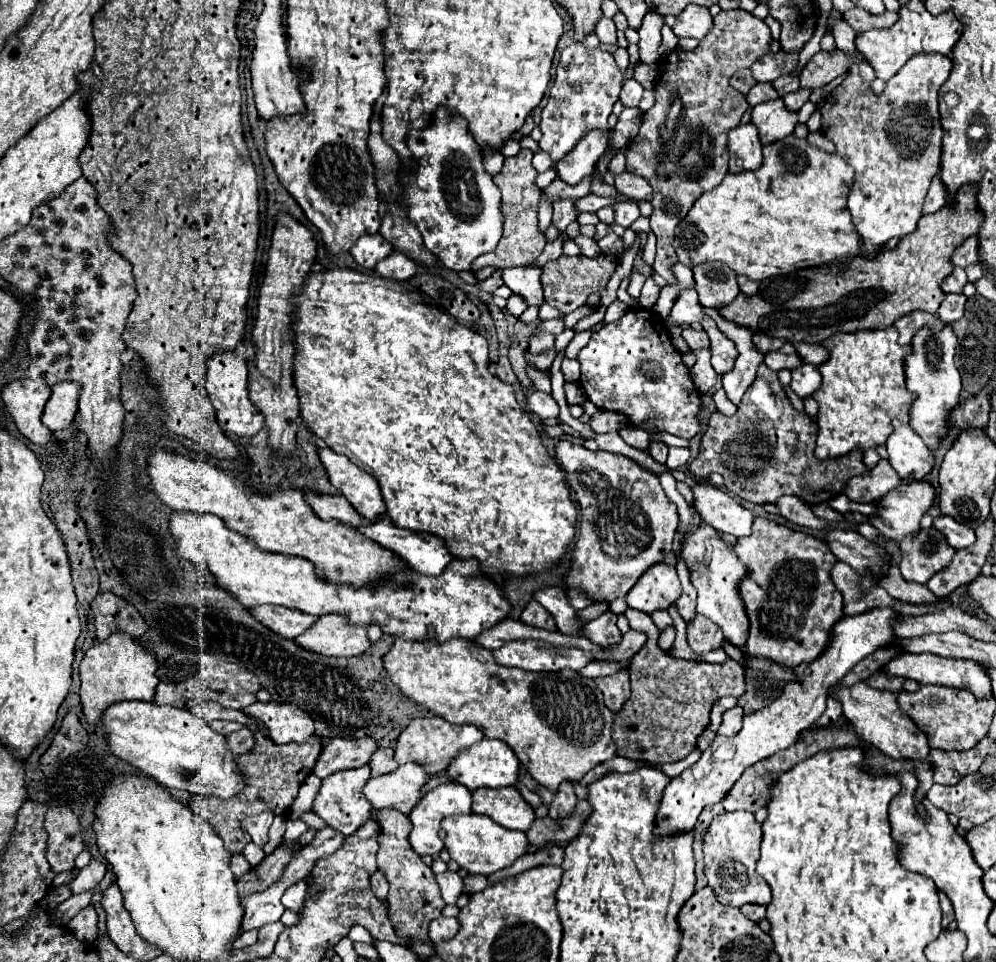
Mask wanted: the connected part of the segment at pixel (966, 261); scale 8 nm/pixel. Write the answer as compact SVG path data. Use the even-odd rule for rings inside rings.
M968 237L958 249L956 255L952 255L952 261L956 267L968 267L972 263L978 263L978 239Z

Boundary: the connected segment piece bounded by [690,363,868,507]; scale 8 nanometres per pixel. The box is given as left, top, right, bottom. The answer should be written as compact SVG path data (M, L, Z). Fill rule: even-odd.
M762 363L752 387L742 397L738 411L732 417L718 411L712 413L708 431L700 443L700 453L690 463L690 473L696 477L720 473L730 493L756 505L776 503L782 495L794 495L814 507L840 495L850 477L868 473L860 449L850 451L838 461L820 461L814 457L814 439L816 423L790 405L786 391L778 381L778 373Z

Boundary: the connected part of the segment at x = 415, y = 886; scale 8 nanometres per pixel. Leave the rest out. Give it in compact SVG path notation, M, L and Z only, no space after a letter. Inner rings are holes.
M380 809L376 813L376 823L380 827L380 849L378 849L378 869L386 875L390 883L388 891L388 905L390 905L390 917L396 925L396 931L400 931L402 937L410 939L422 939L428 941L428 925L432 919L440 917L440 909L446 905L440 897L434 873L428 865L422 863L420 857L416 857L408 845L408 829L412 829L410 819L400 813L398 809Z

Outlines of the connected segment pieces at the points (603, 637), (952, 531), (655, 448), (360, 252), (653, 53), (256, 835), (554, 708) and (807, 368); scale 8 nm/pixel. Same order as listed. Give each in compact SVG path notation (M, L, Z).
M608 611L608 613L600 615L598 619L586 623L582 633L584 633L584 637L588 637L592 643L596 643L600 647L616 645L622 639L620 629L616 627L616 615L612 611Z
M938 517L934 519L932 527L944 535L946 543L954 549L960 549L960 547L968 547L976 541L976 535L974 535L974 529L966 527L966 525L960 525L956 523L952 517Z
M662 441L652 443L652 445L650 445L650 455L652 455L654 461L664 463L664 461L666 461L666 455L668 455L668 447L666 447L666 443L662 443Z
M364 235L350 253L360 267L374 269L378 261L392 253L392 245L388 245L388 241L384 241L384 237L380 235Z
M650 11L644 21L642 27L638 29L640 33L640 41L638 41L638 49L640 49L640 61L642 63L658 63L660 55L658 55L658 47L660 47L660 27L664 25L662 15Z
M266 811L262 815L252 815L252 817L242 819L240 827L242 827L242 831L246 831L252 837L252 841L256 845L264 847L268 843L268 829L270 829L272 821L274 821L272 811Z
M394 639L392 649L384 655L384 667L406 697L424 705L438 717L454 725L472 723L488 739L500 739L508 743L508 747L520 759L520 765L528 769L532 779L552 793L558 791L558 785L562 781L576 783L598 763L604 763L616 755L610 737L614 713L604 705L602 691L596 687L596 683L570 669L562 669L562 675L546 673L544 685L544 673L524 673L522 669L508 669L496 665L488 649L476 647L470 641L460 639L452 639L446 643L436 641L416 643Z
M800 365L800 369L794 369L792 371L792 391L800 397L800 399L806 399L806 397L812 397L822 385L822 377L818 373L818 369L814 365Z

